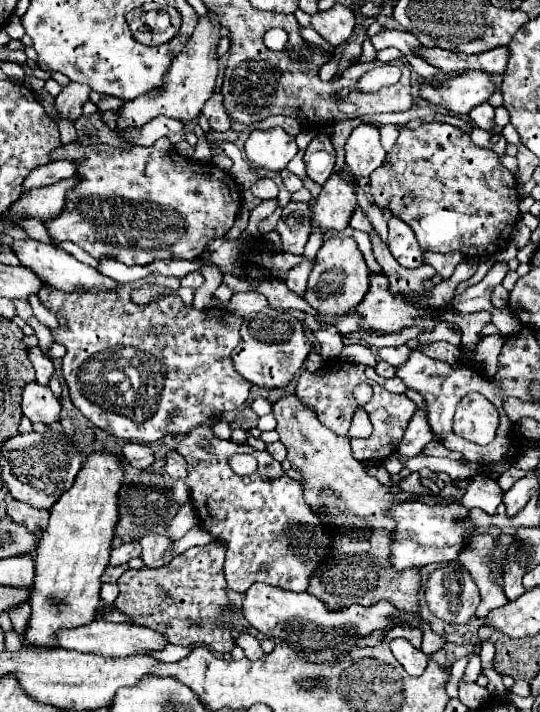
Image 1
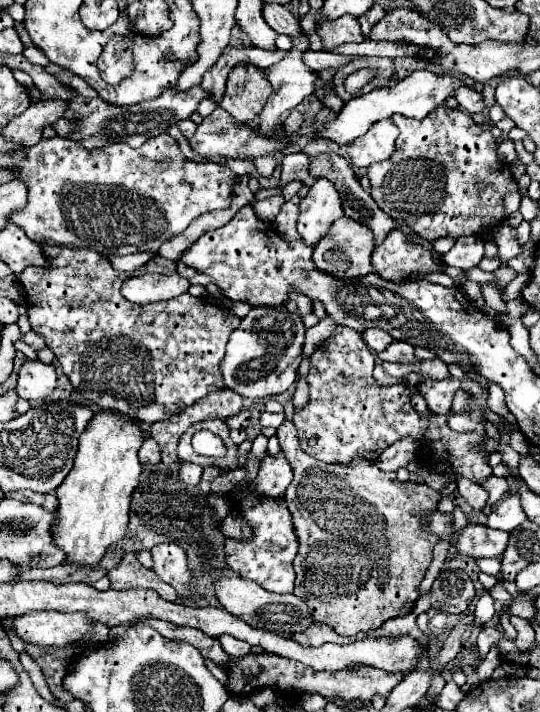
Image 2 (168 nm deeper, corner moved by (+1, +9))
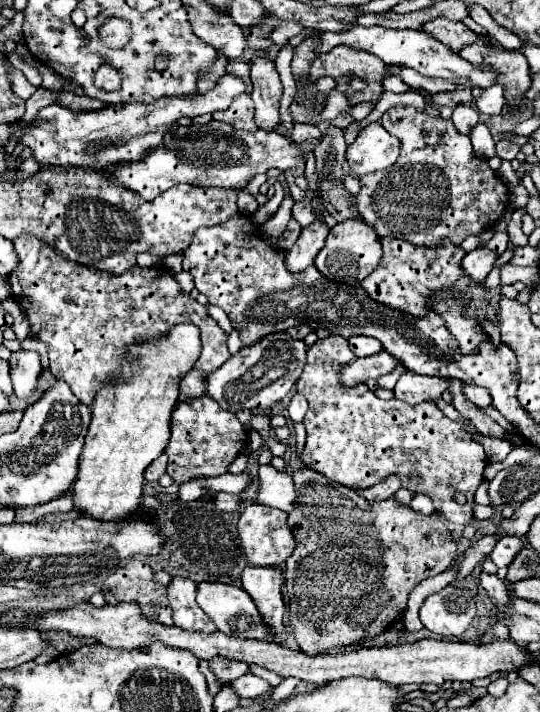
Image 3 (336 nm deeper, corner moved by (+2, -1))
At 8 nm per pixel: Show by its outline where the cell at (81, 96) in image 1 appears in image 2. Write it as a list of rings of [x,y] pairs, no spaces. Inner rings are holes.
[[[37,101],[25,113],[9,121],[1,133],[7,141],[33,147],[37,141],[41,141],[43,127],[53,125],[57,119],[61,119],[67,105],[67,101]]]

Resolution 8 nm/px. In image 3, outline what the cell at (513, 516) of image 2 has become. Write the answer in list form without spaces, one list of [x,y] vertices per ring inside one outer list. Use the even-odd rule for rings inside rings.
[[[486,535],[486,537],[482,537],[480,541],[476,541],[470,549],[466,549],[466,557],[464,557],[464,561],[460,563],[460,577],[458,577],[458,579],[466,577],[466,575],[476,567],[476,563],[494,549],[496,541],[498,541],[496,535]]]

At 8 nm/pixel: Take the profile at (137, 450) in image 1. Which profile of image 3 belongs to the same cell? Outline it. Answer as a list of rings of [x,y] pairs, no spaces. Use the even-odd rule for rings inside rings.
[[[162,453],[158,459],[154,459],[154,461],[148,465],[148,469],[144,471],[146,481],[158,481],[158,479],[164,475],[164,471],[166,471],[166,461],[168,461],[168,455],[166,455],[166,453]]]

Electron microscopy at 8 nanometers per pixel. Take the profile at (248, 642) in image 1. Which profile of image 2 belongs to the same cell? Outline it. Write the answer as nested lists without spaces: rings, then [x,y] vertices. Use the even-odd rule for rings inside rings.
[[[229,635],[219,637],[219,643],[221,643],[223,651],[229,653],[229,655],[233,655],[233,657],[245,657],[245,655],[251,653],[251,645],[249,645],[249,643],[239,641],[239,639],[235,639],[235,637],[229,637]]]

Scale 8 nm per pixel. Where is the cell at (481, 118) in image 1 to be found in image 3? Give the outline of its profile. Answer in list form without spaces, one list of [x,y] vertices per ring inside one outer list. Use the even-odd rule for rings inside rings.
[[[460,103],[460,105],[454,107],[452,121],[454,121],[454,127],[456,127],[460,133],[468,135],[470,129],[478,123],[478,111],[476,111],[472,105],[468,105],[468,103]]]

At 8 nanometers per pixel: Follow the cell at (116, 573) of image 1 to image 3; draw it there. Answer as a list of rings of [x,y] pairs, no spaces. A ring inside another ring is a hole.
[[[132,559],[126,565],[118,567],[104,585],[102,593],[106,603],[120,603],[120,601],[140,601],[144,615],[148,619],[156,619],[164,625],[172,623],[172,609],[166,599],[166,587],[154,581],[152,567],[140,559]]]

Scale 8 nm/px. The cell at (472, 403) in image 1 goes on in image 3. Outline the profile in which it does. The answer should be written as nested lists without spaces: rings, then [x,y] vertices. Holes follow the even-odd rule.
[[[330,335],[326,339],[318,339],[308,349],[306,367],[296,383],[298,393],[302,393],[308,399],[308,413],[304,417],[306,425],[306,445],[300,453],[300,459],[306,467],[326,475],[332,481],[338,481],[346,487],[354,489],[366,489],[372,487],[372,483],[384,479],[388,473],[398,473],[402,477],[402,487],[410,489],[412,493],[424,493],[428,495],[436,511],[448,517],[452,525],[468,525],[472,521],[472,507],[474,507],[474,493],[478,485],[484,481],[484,467],[488,463],[486,453],[482,445],[478,445],[458,423],[450,421],[436,403],[418,403],[408,405],[406,401],[398,399],[378,399],[374,391],[368,389],[366,383],[360,383],[356,387],[348,387],[342,383],[342,369],[356,361],[356,355],[350,349],[348,339],[340,335]],[[454,493],[462,493],[466,497],[466,503],[460,505],[454,501]]]

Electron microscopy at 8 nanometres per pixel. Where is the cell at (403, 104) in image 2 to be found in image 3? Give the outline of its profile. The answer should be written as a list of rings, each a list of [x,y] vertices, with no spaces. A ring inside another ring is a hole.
[[[210,121],[204,125],[178,127],[172,137],[172,143],[156,147],[150,157],[142,161],[134,161],[128,165],[120,165],[112,175],[114,183],[122,183],[132,191],[138,191],[144,199],[152,201],[162,191],[170,189],[178,183],[190,183],[198,187],[236,187],[242,189],[254,175],[266,173],[270,167],[280,171],[296,169],[306,163],[306,155],[314,153],[314,149],[322,143],[322,139],[312,139],[306,143],[296,143],[286,135],[276,131],[258,129],[254,133],[238,131],[228,123]]]

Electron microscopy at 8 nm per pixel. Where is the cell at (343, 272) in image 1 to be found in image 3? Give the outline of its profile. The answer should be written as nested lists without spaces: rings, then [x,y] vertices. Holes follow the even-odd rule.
[[[350,219],[344,223],[336,223],[330,229],[326,245],[316,255],[316,267],[324,277],[332,281],[358,285],[378,267],[380,255],[382,255],[382,245],[380,245],[380,237],[376,235],[376,231],[372,231],[372,227],[368,227],[364,221]]]

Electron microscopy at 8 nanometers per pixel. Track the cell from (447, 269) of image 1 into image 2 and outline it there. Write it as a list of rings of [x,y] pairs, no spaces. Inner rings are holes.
[[[475,235],[471,237],[459,237],[457,243],[453,245],[453,249],[449,253],[443,255],[443,263],[449,267],[457,267],[457,269],[471,269],[477,267],[479,261],[483,259],[483,241]]]

